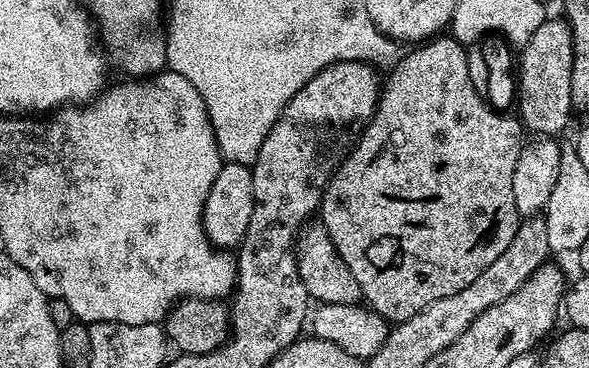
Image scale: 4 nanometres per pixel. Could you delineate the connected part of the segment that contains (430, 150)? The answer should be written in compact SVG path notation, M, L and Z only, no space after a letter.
M435 36L413 48L407 49L402 58L396 63L394 69L385 75L384 85L378 95L378 106L374 116L365 123L362 139L358 147L342 162L342 167L331 173L326 189L322 192L322 205L320 207L320 221L328 236L332 236L332 244L336 244L336 252L344 264L348 264L348 272L356 276L356 284L360 284L363 299L368 303L369 309L378 313L390 324L397 324L416 316L432 300L444 300L444 296L456 296L496 256L512 244L512 236L516 236L520 215L516 208L516 199L512 196L512 172L520 160L520 152L524 145L524 127L517 117L509 118L506 114L497 114L486 103L487 99L480 92L476 92L476 84L472 84L472 76L468 76L468 50L463 43L456 41L453 36Z

